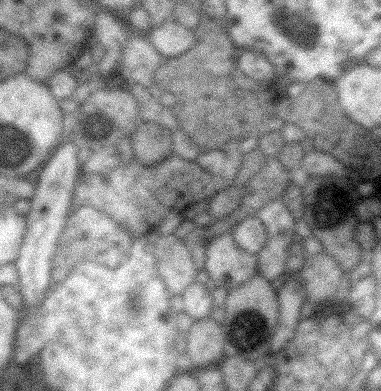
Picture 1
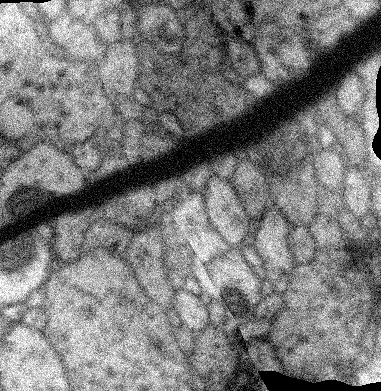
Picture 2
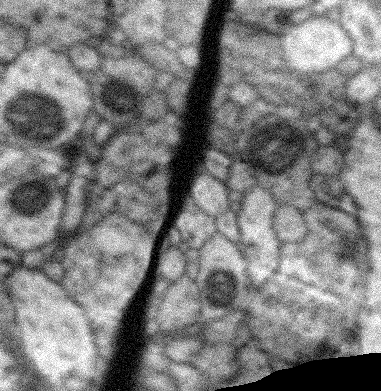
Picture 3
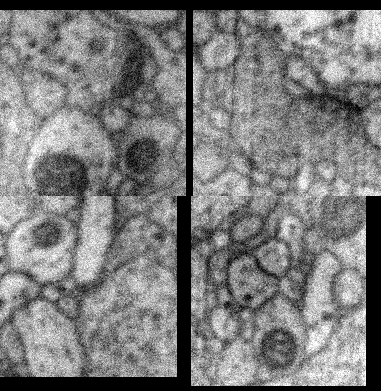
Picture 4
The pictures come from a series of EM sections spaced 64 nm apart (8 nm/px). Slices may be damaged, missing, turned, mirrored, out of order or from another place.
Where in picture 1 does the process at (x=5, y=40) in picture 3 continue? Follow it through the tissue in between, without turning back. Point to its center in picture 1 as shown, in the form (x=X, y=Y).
(x=11, y=58)

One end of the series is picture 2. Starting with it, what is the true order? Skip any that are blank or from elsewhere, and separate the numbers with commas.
2, 3, 4, 1

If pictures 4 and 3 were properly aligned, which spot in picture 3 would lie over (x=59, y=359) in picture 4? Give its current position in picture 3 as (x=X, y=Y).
(x=54, y=324)

